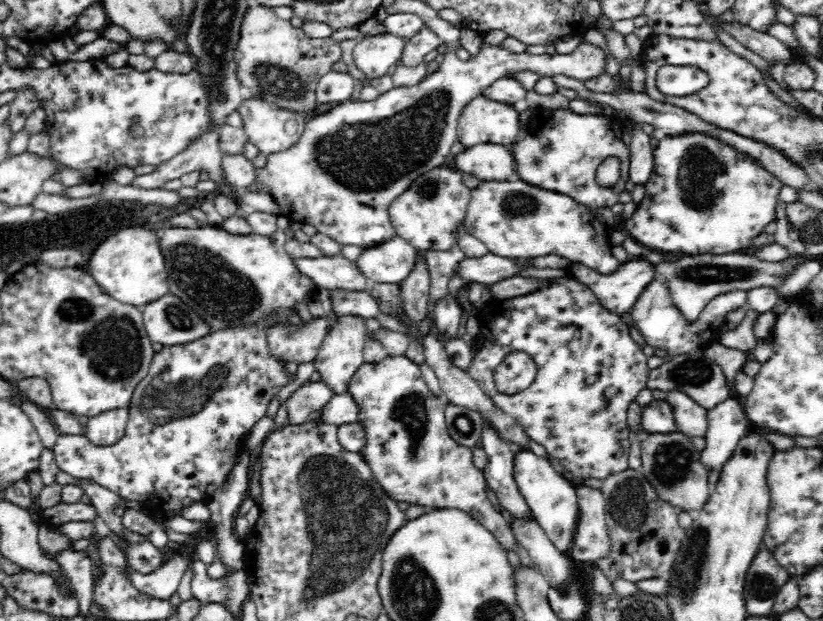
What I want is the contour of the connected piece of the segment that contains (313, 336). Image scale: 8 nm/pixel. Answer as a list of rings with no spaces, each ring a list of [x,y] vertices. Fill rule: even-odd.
[[[334,314],[315,318],[310,326],[301,323],[299,331],[294,327],[282,329],[277,323],[266,333],[268,347],[277,358],[297,363],[315,361],[326,329],[335,321]]]

